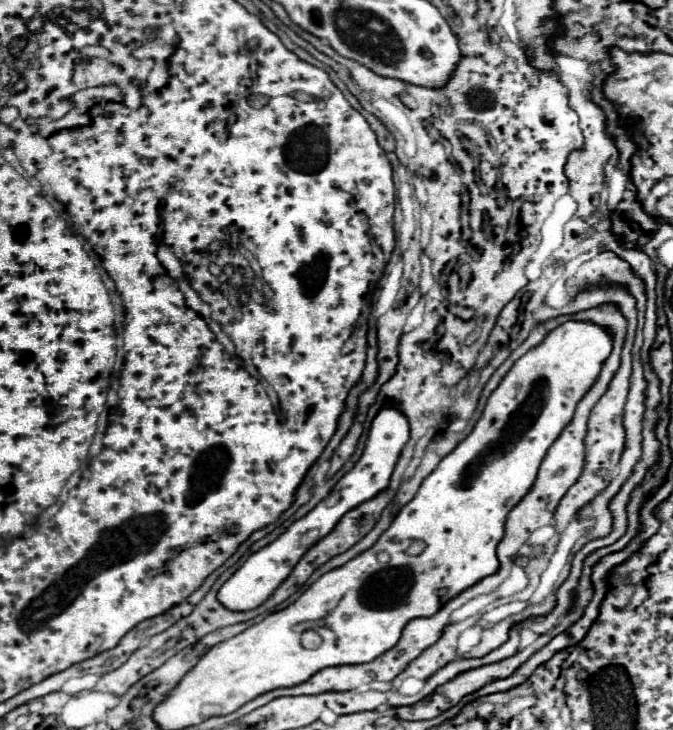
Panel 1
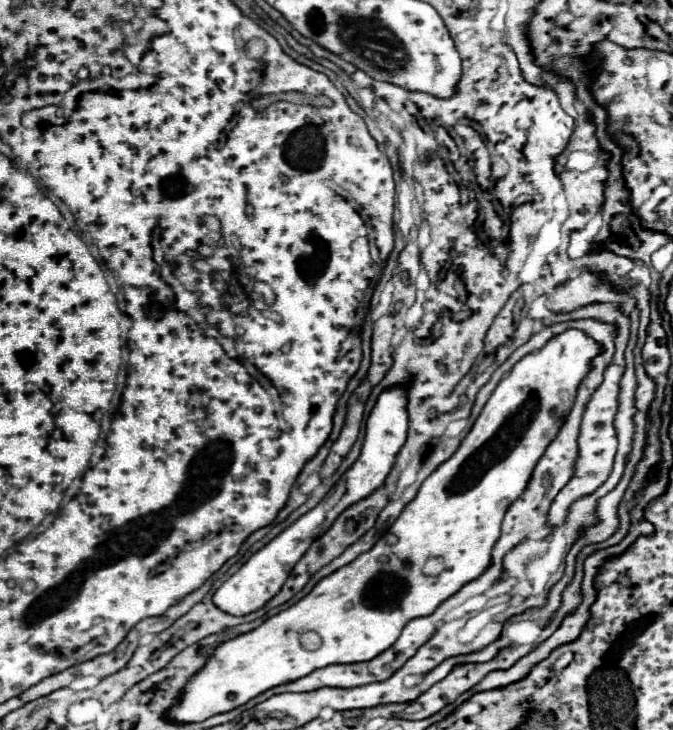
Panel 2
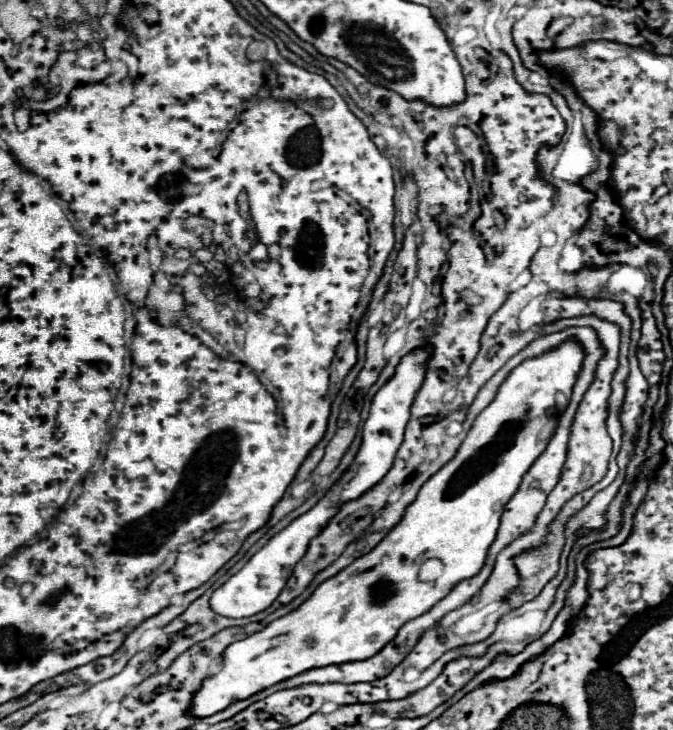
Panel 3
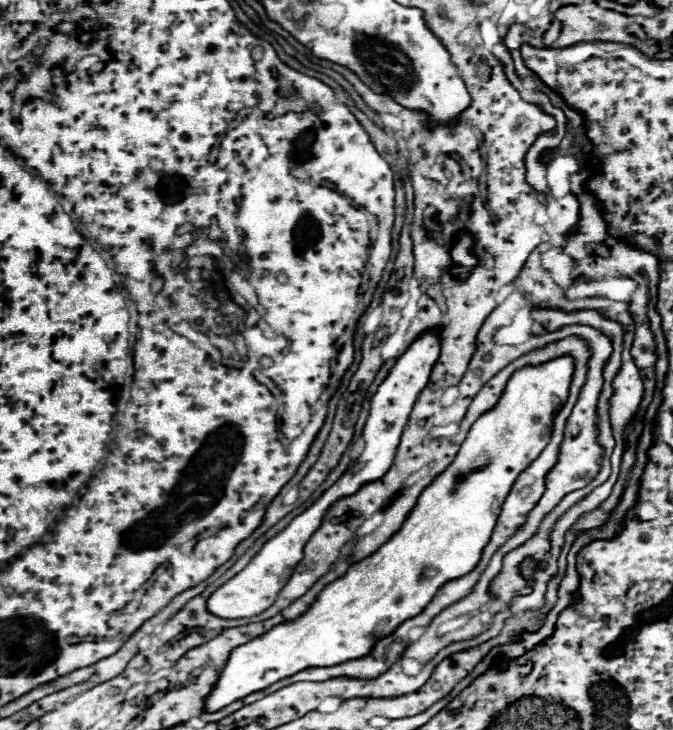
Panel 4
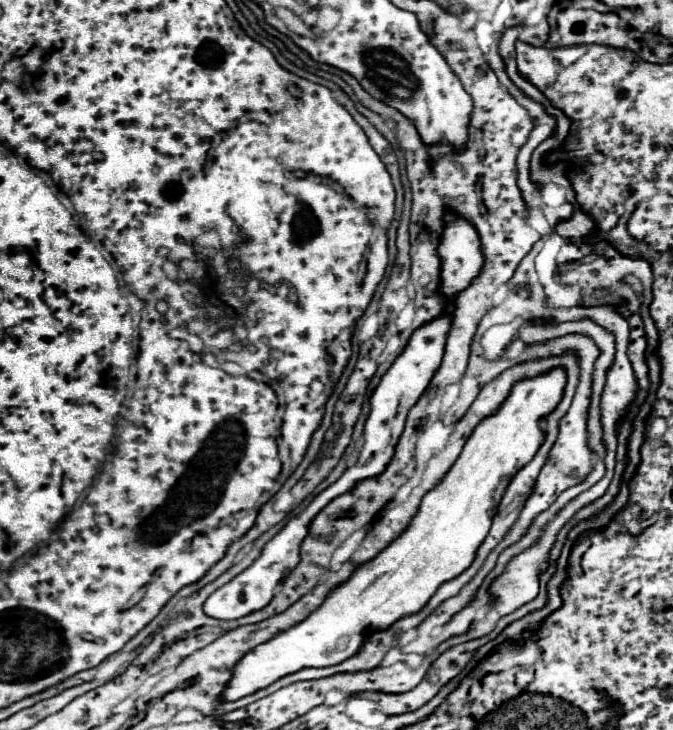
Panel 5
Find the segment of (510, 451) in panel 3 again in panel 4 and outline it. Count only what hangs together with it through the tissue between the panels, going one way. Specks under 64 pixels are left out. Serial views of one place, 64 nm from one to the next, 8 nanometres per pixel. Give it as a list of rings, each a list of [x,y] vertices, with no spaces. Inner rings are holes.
[[[556,358],[548,364],[526,366],[518,370],[508,380],[506,390],[500,396],[498,404],[474,422],[456,460],[420,494],[404,526],[380,550],[376,550],[372,556],[364,558],[362,562],[352,564],[342,578],[328,584],[318,594],[316,602],[306,610],[304,616],[296,618],[294,622],[278,624],[264,636],[236,648],[232,656],[228,658],[228,664],[222,670],[220,680],[216,682],[216,688],[210,692],[206,700],[206,710],[216,712],[232,704],[234,700],[240,700],[252,692],[264,690],[270,684],[286,676],[292,676],[304,668],[336,666],[346,660],[366,656],[376,640],[392,634],[394,628],[406,618],[420,614],[444,582],[468,574],[478,564],[480,552],[484,544],[490,540],[502,502],[506,500],[514,480],[534,458],[538,458],[538,454],[550,442],[552,418],[556,410],[562,408],[564,400],[568,398],[572,372],[574,372],[572,358]],[[428,568],[436,570],[432,578],[424,578],[424,572]]]

